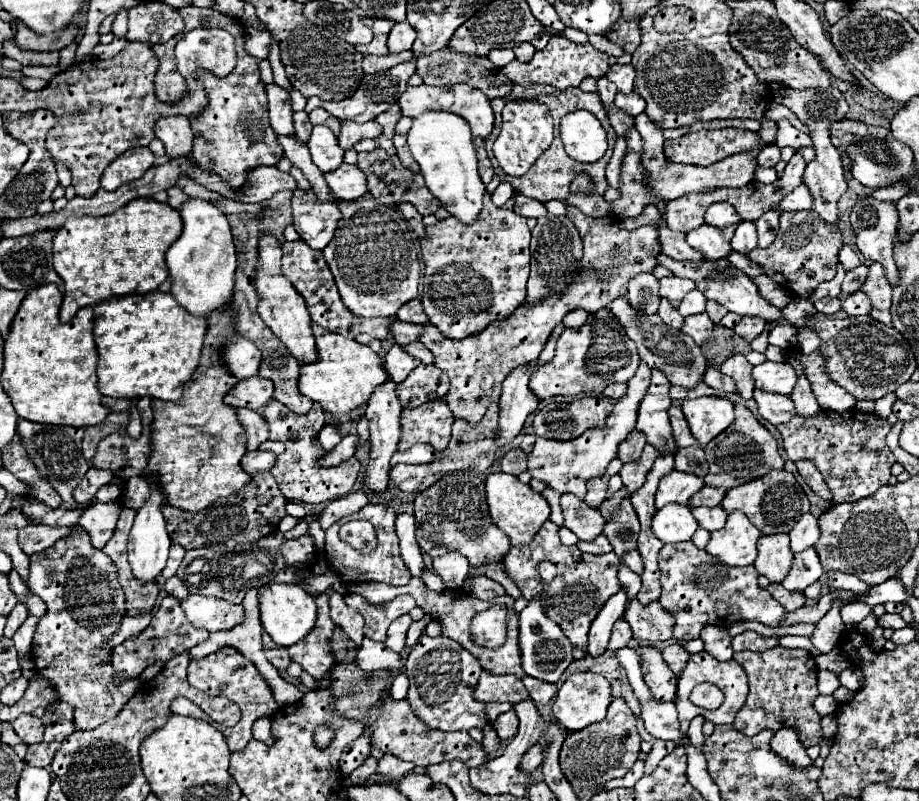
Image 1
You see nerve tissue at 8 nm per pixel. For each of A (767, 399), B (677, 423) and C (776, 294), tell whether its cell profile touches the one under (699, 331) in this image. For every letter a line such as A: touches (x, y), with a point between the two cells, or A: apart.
A: apart
B: apart
C: apart

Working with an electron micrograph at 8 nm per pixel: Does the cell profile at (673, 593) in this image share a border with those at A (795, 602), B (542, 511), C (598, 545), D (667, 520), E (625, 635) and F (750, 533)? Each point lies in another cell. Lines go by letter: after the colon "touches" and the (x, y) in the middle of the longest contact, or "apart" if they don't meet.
A: touches (771, 595)
B: apart
C: apart
D: touches (678, 542)
E: apart
F: touches (724, 562)

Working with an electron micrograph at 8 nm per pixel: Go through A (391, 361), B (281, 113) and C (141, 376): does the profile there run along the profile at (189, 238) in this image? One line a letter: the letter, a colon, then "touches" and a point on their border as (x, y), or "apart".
A: apart
B: apart
C: touches (185, 307)

